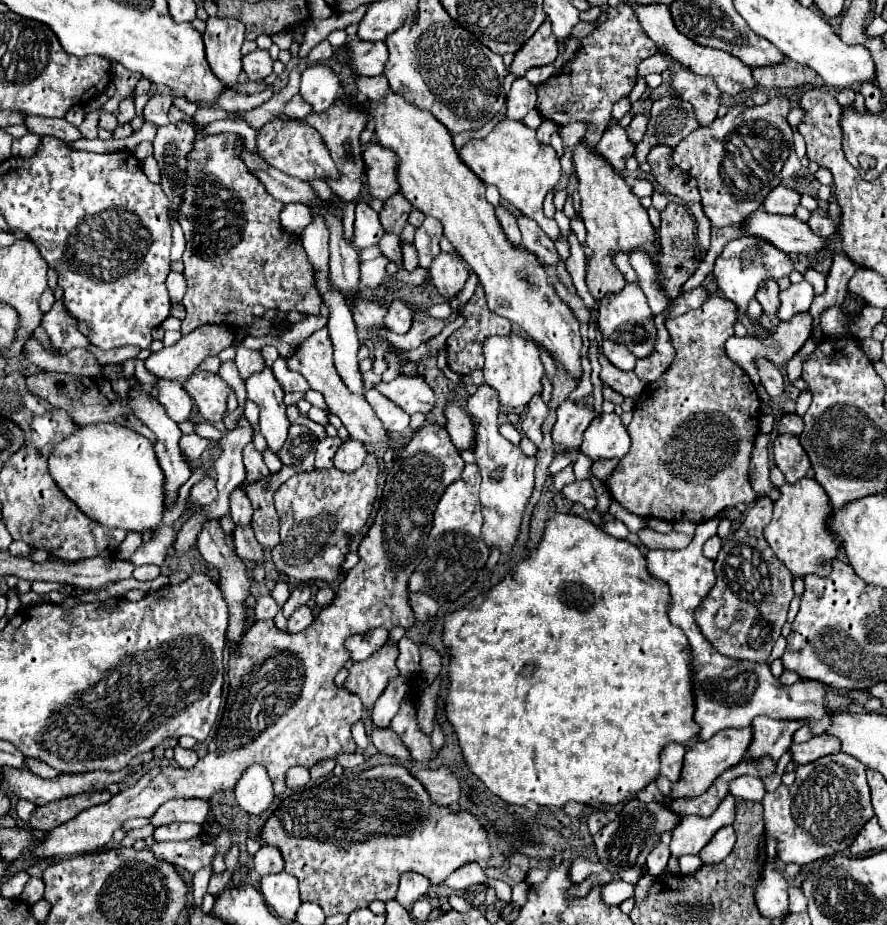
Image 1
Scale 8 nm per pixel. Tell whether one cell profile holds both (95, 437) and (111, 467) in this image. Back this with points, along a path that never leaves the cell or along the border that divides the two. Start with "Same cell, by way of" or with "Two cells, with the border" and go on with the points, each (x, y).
Same cell, by way of (105, 452)

